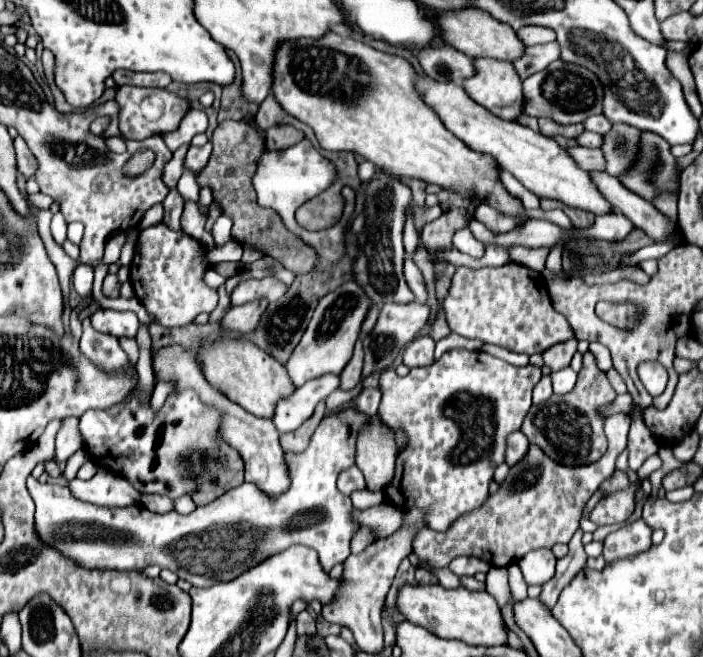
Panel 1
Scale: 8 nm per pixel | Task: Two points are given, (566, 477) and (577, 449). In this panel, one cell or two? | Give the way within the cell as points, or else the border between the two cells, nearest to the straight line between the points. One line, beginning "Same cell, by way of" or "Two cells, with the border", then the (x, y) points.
Two cells, with the border (537, 445), (551, 460), (557, 461), (559, 464), (569, 465), (570, 467), (594, 464), (605, 455), (608, 448), (608, 440), (604, 431), (604, 420)

